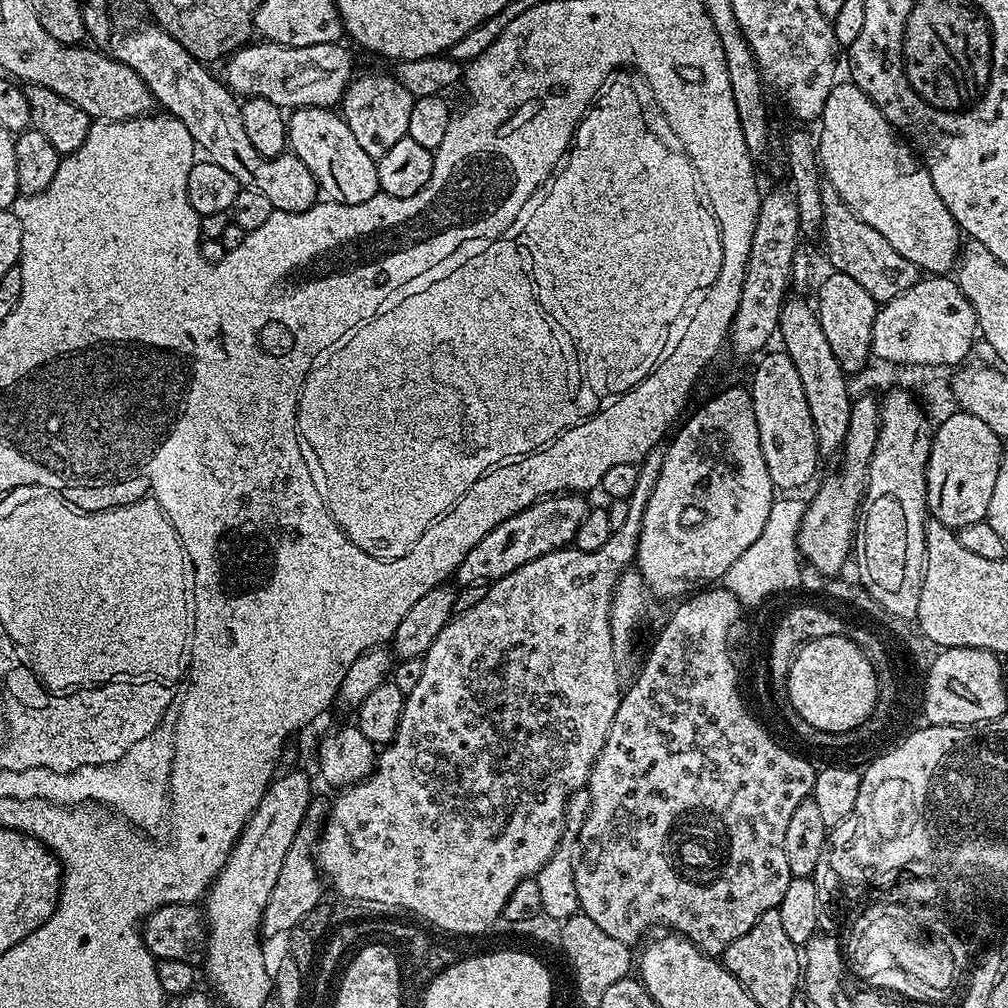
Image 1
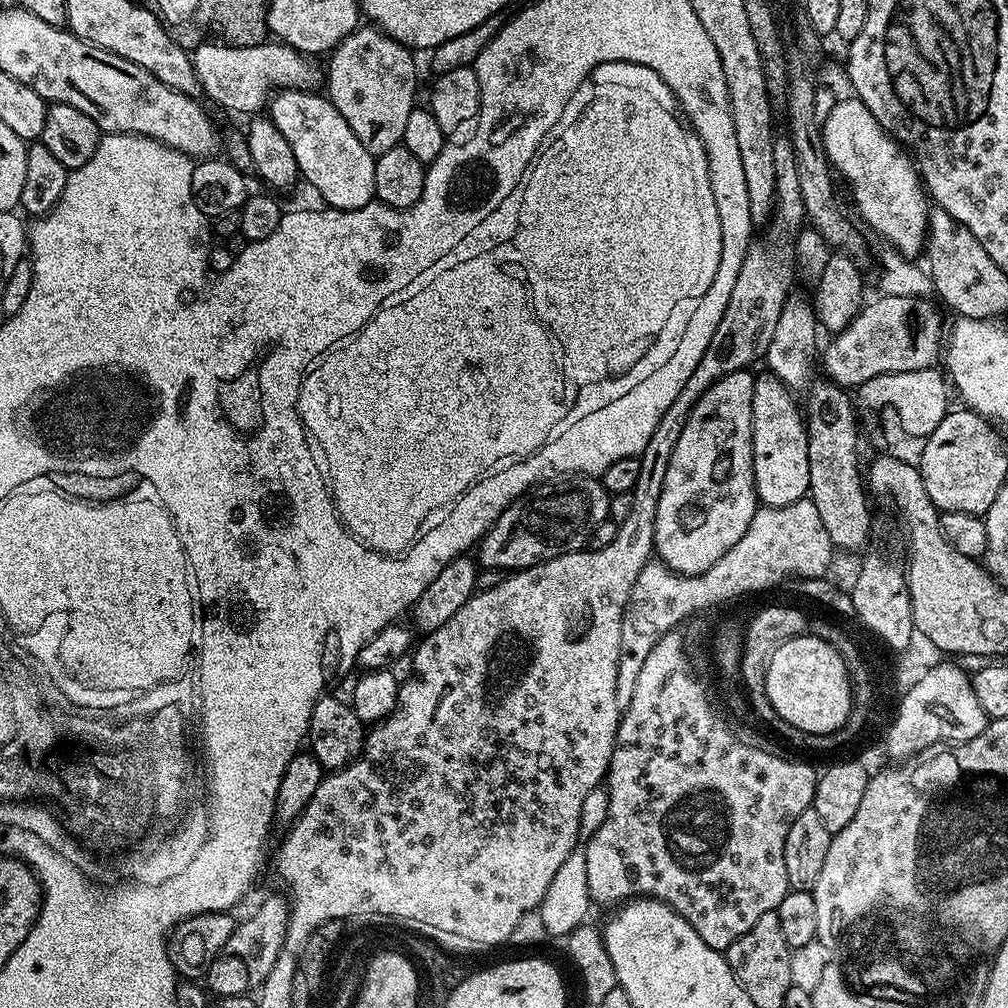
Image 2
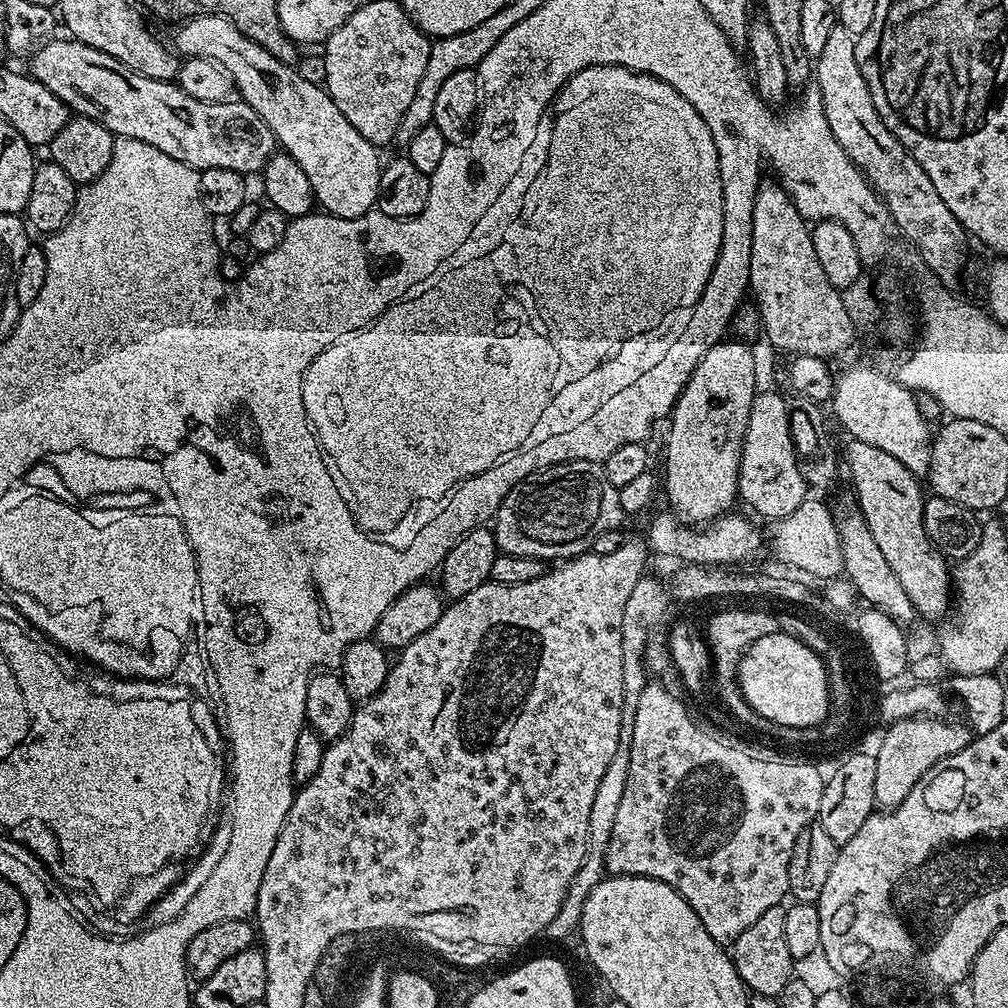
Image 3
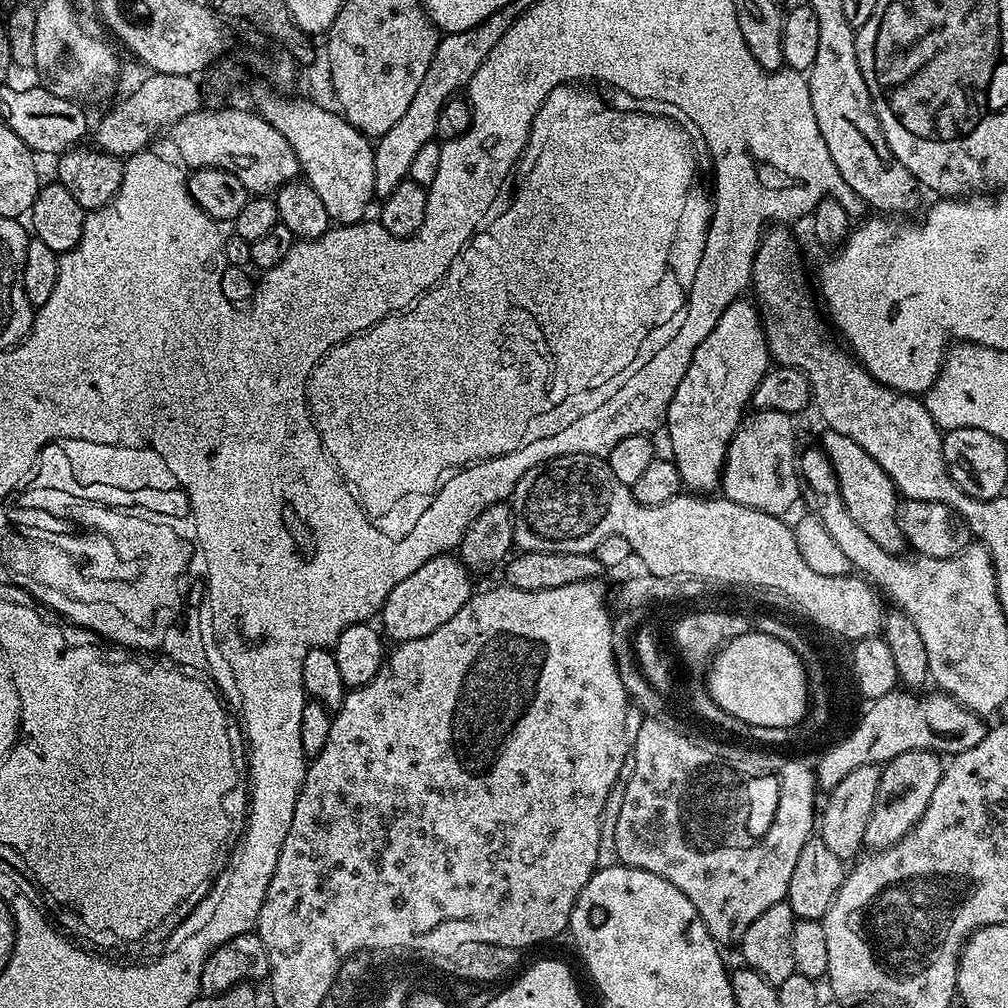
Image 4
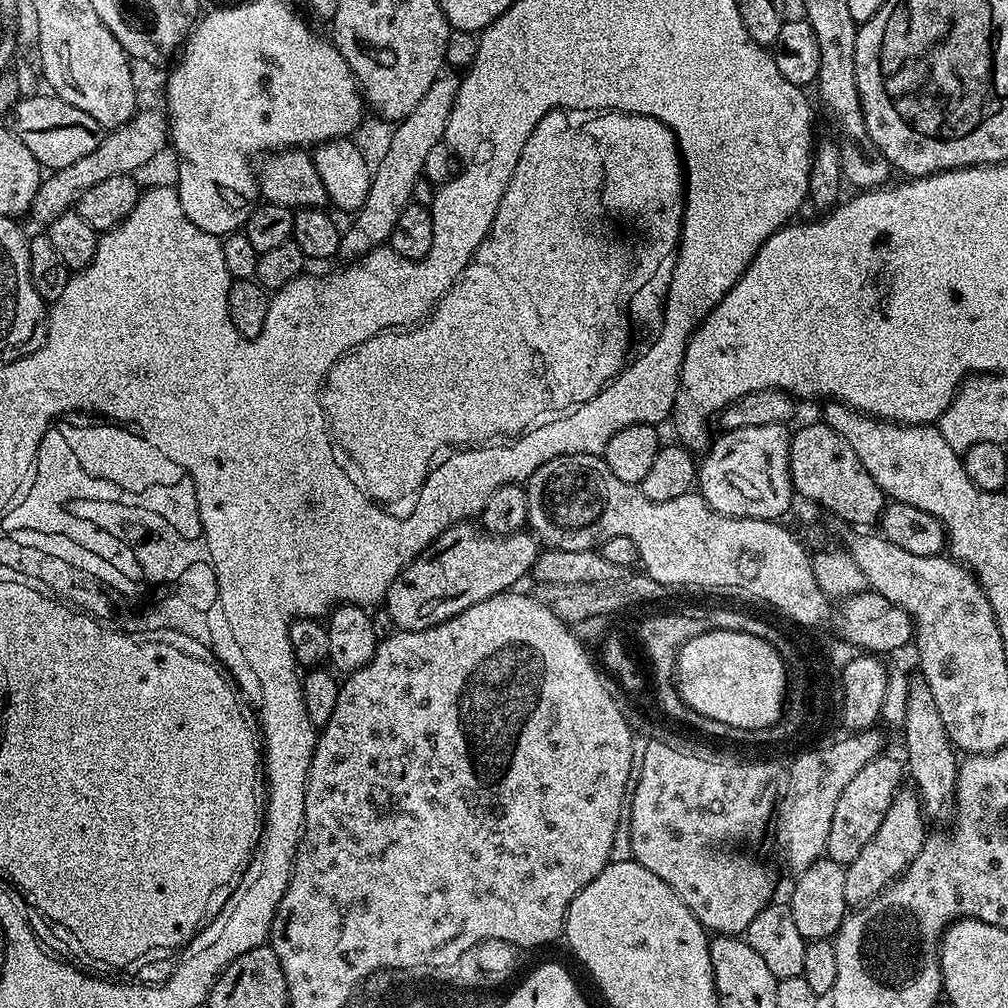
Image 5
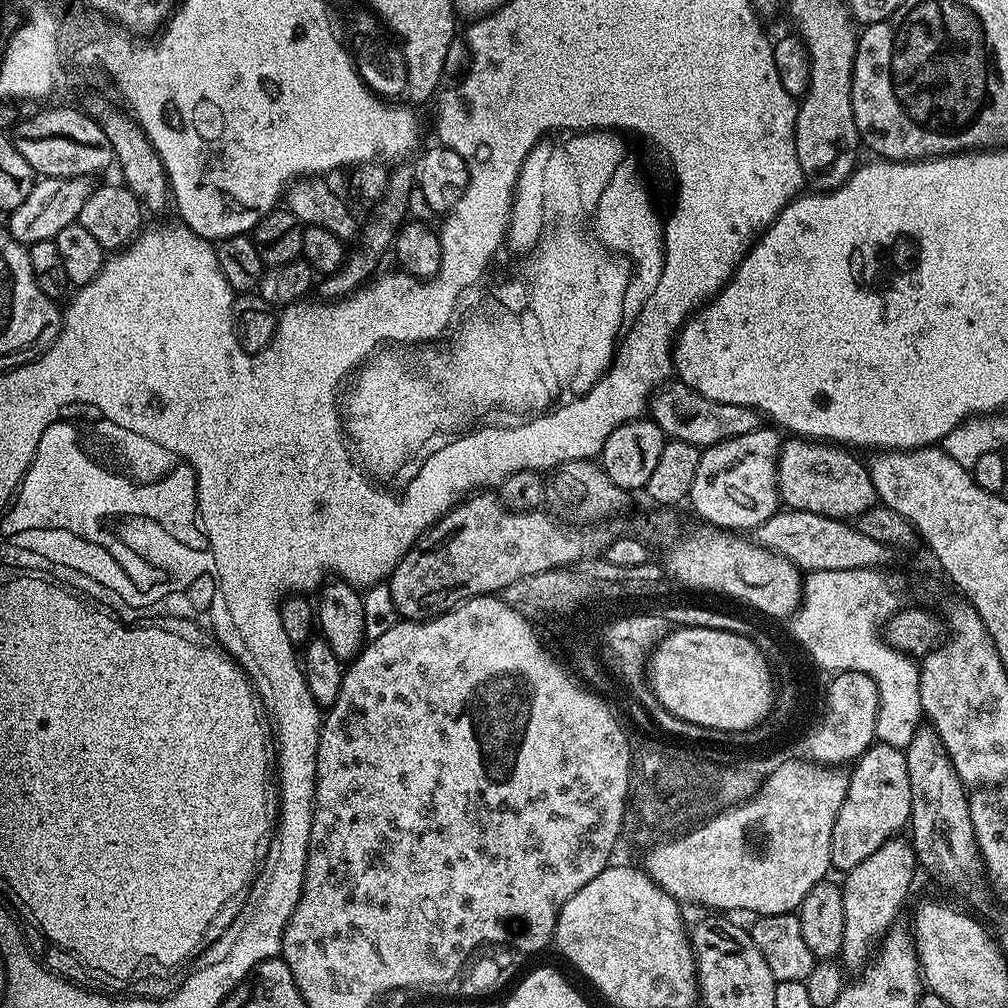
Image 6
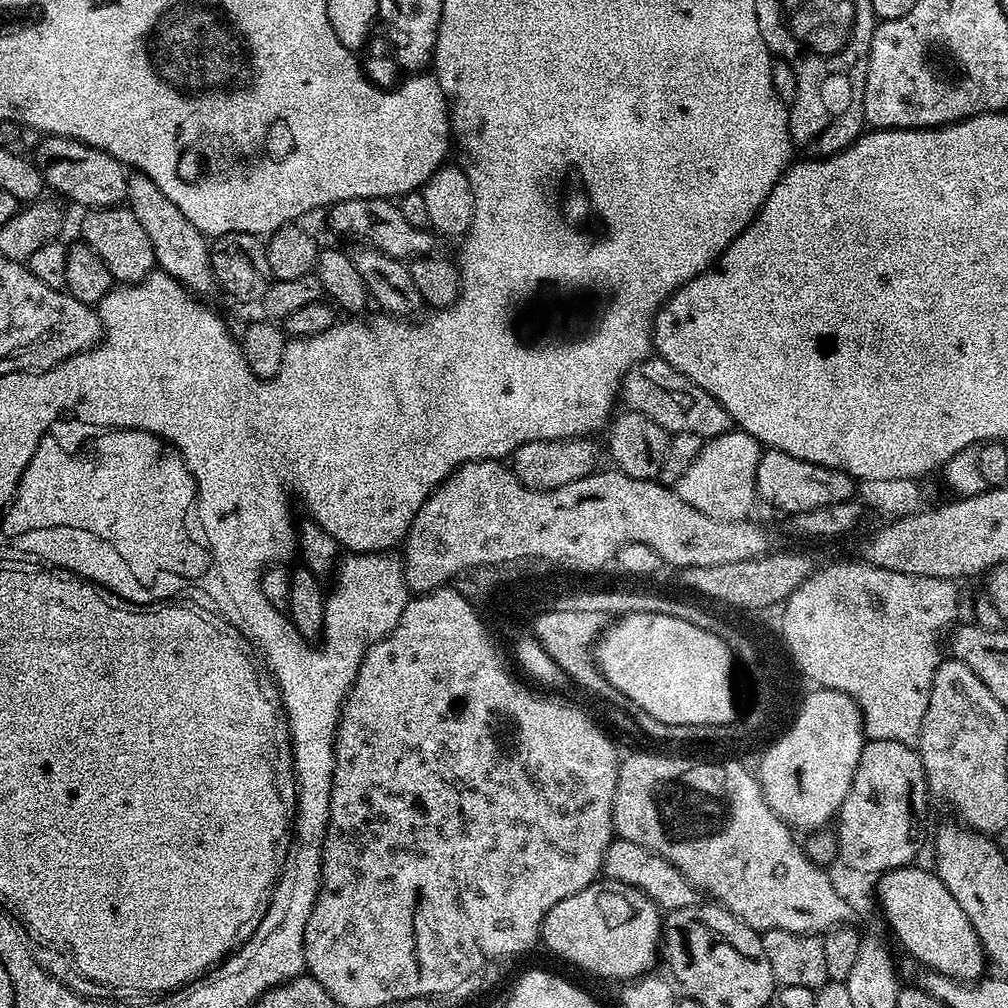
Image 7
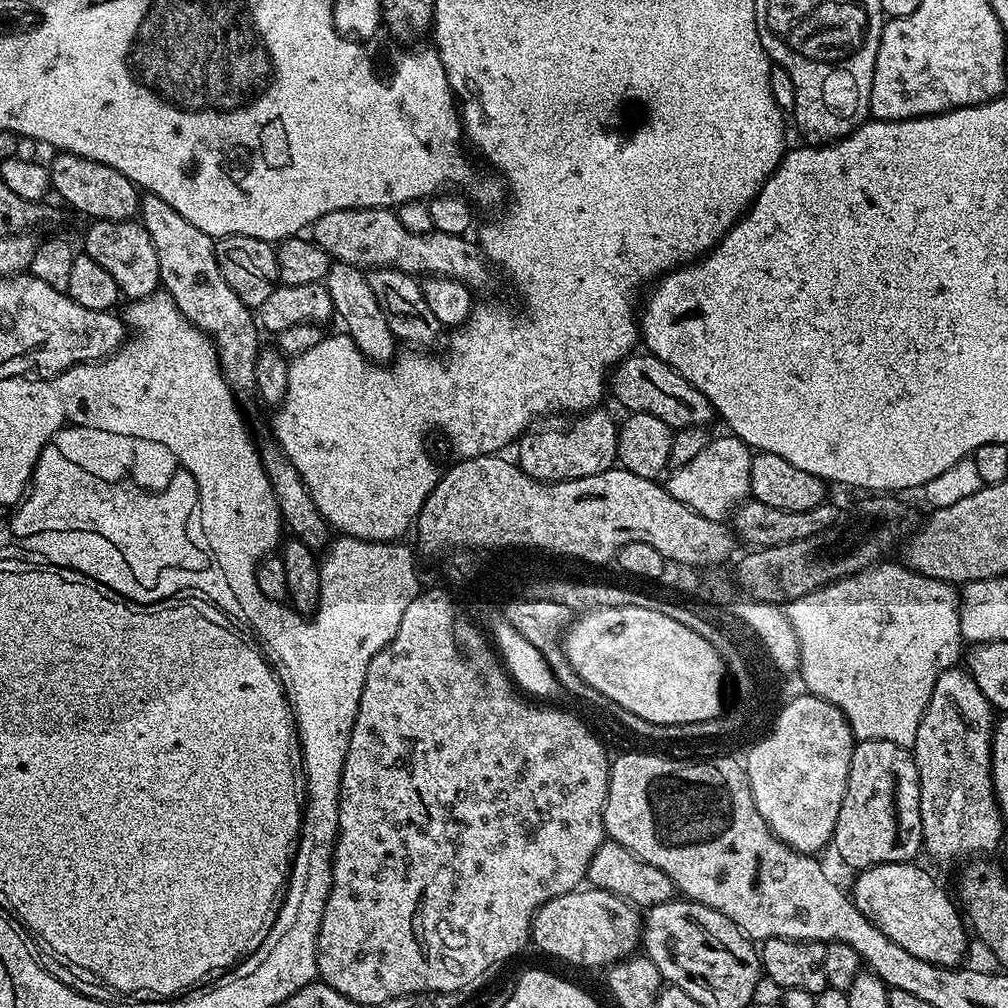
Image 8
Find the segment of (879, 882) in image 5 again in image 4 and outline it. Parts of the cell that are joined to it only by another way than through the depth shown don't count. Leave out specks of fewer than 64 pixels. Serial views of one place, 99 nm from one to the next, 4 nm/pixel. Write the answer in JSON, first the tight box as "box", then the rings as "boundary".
{"box":[864,750,945,850],"boundary":[[[931,750],[898,754],[898,758],[889,760],[880,768],[878,794],[874,802],[874,810],[870,814],[870,822],[866,822],[864,844],[869,849],[879,850],[897,844],[907,836],[920,821],[926,806],[930,806],[930,794],[934,794],[934,786],[938,786],[945,765],[940,764],[941,757]]]}

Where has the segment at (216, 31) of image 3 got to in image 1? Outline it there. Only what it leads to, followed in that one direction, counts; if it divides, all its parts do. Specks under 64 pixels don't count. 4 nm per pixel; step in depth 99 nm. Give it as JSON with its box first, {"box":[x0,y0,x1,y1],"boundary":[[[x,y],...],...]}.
{"box":[287,108,380,204],"boundary":[[[298,108],[287,117],[288,125],[288,148],[291,155],[300,156],[302,162],[314,174],[319,191],[324,192],[329,201],[337,204],[357,204],[366,202],[374,198],[380,192],[380,183],[378,182],[378,170],[376,169],[376,160],[362,146],[358,146],[354,133],[350,126],[344,121],[343,115],[337,114],[331,108]]]}

